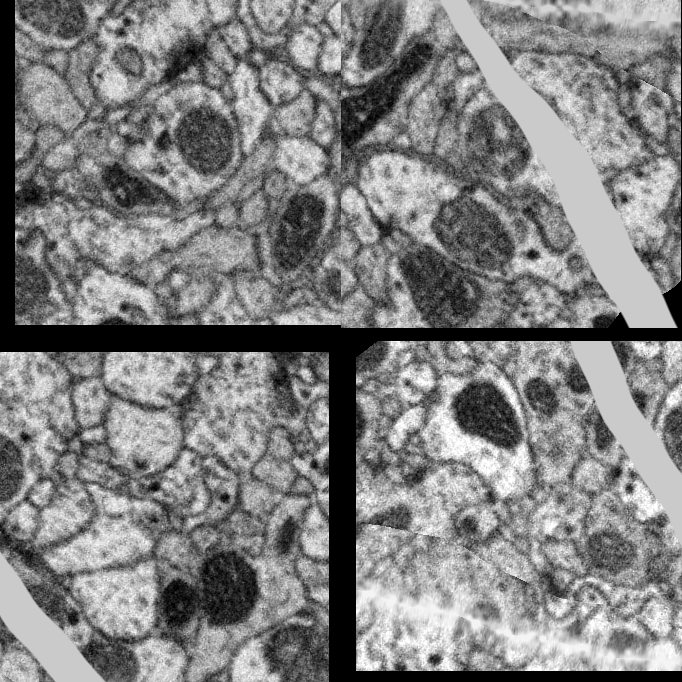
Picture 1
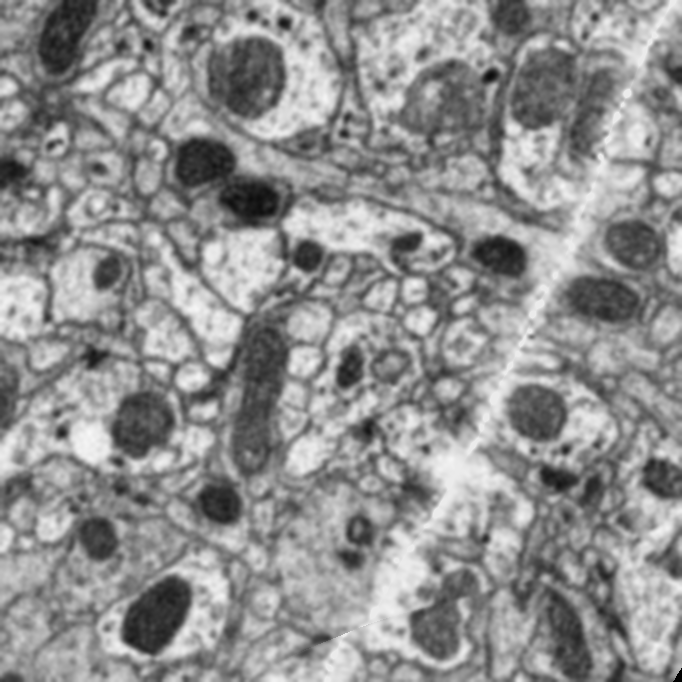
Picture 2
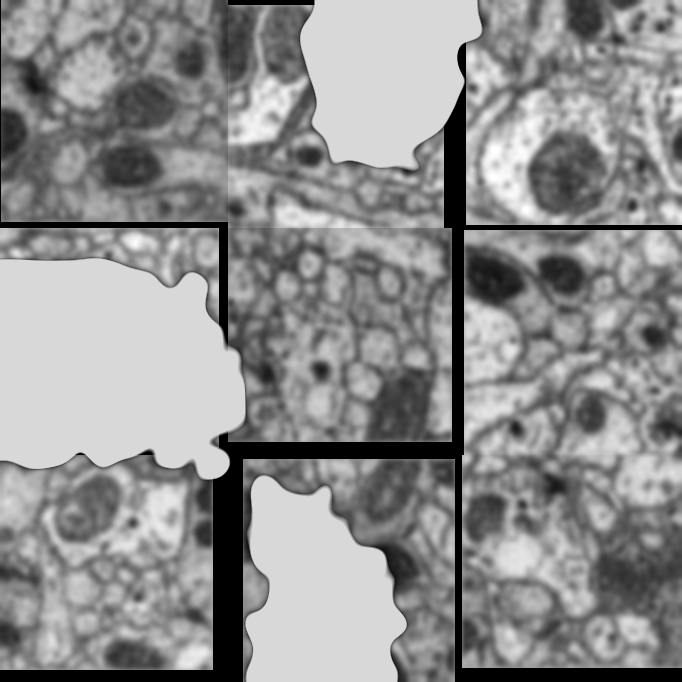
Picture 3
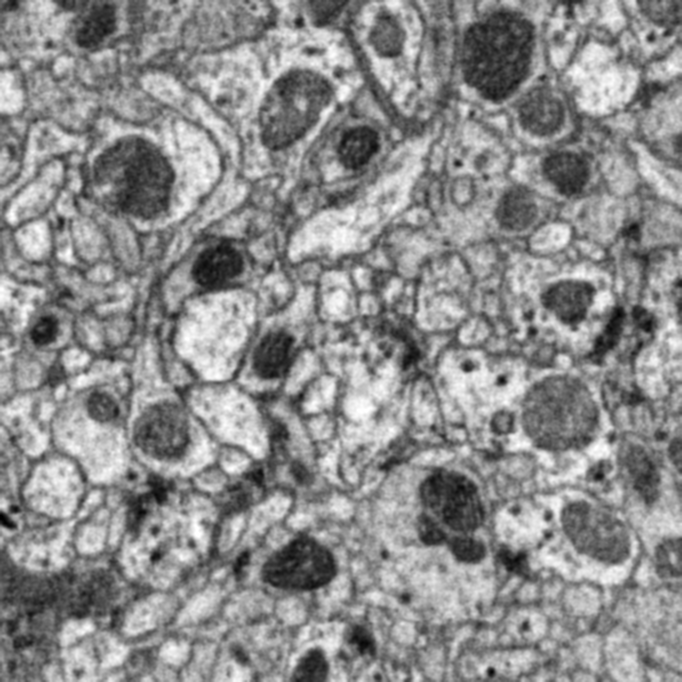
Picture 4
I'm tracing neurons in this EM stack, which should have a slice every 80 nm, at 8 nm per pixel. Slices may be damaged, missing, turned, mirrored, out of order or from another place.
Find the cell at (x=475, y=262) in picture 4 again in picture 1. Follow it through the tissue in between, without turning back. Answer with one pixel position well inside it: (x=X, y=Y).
(x=295, y=118)

